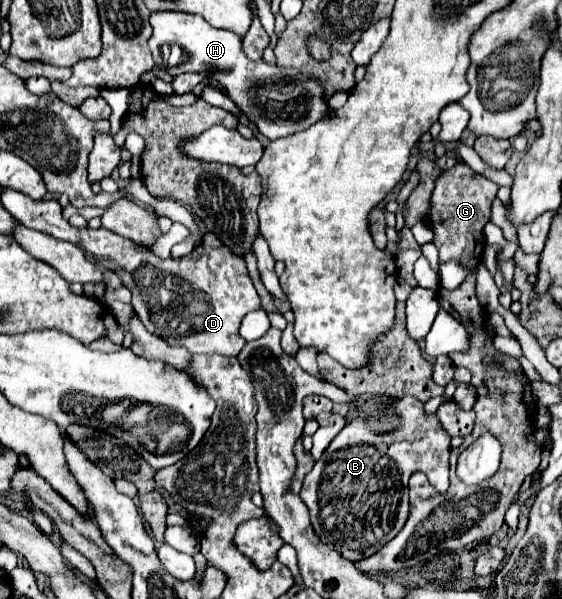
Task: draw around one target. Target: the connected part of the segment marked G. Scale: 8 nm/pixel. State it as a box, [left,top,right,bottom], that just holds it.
[427,165,499,269]

